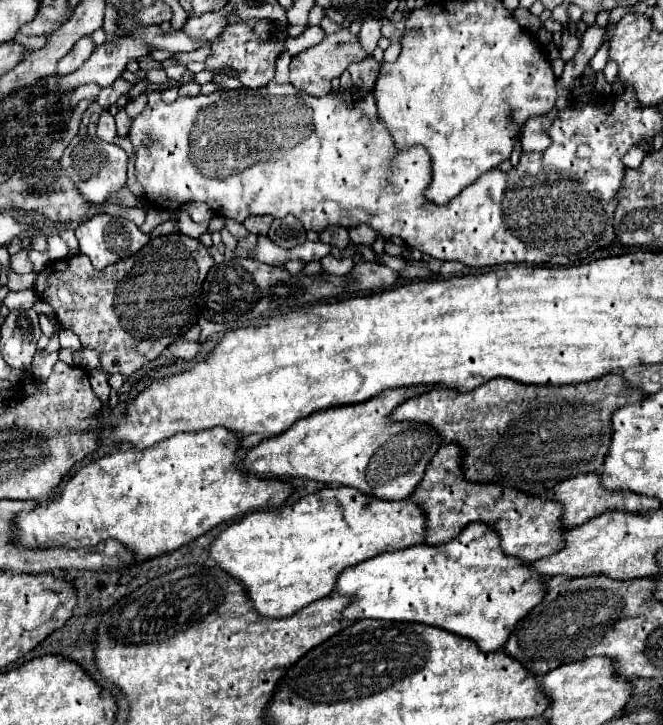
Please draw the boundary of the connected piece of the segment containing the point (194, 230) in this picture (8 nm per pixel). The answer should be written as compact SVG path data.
M185 212L180 213L179 221L177 219L176 224L181 233L193 238L199 238L208 229L208 226L199 226L193 221L186 221Z

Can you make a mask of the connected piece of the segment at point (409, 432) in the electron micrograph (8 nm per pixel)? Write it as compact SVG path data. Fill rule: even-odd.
M389 389L363 405L325 409L323 413L303 417L295 421L287 433L263 439L249 449L243 459L243 469L263 477L299 477L327 485L355 487L383 501L407 499L421 481L427 463L443 445L443 439L425 423L393 423L387 417L395 405L423 391L427 389Z

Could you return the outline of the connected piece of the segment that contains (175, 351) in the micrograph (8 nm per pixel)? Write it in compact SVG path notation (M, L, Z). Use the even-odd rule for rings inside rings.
M177 339L177 341L171 343L167 349L169 349L171 355L177 357L177 359L193 359L193 357L197 355L197 351L199 351L199 345L197 345L195 341Z

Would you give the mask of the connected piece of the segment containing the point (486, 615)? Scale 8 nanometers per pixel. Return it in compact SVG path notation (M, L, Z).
M471 523L455 541L449 541L447 545L431 547L421 543L395 553L381 553L359 565L347 567L337 577L333 593L351 599L351 605L341 611L341 619L383 619L433 625L475 641L481 651L499 651L505 645L515 623L523 619L537 605L539 599L543 599L545 591L541 577L531 573L525 563L517 561L515 557L503 555L499 547L499 537L495 531L491 531L491 527Z

